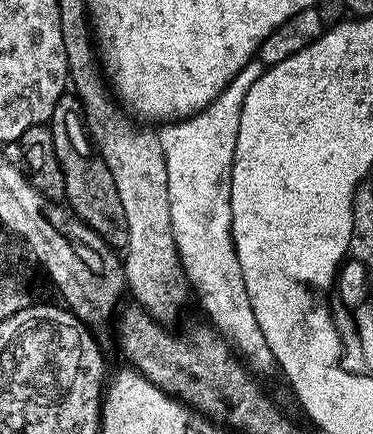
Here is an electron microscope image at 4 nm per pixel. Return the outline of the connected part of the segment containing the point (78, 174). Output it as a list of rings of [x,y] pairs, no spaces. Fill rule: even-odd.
[[[66,95],[59,99],[59,103],[55,103],[55,111],[53,112],[52,117],[49,118],[48,122],[49,130],[51,131],[51,135],[53,136],[53,142],[55,143],[55,159],[59,159],[59,167],[63,171],[63,183],[65,184],[65,201],[67,202],[68,208],[71,210],[73,208],[73,213],[78,222],[80,224],[88,227],[92,233],[98,233],[99,236],[106,241],[111,247],[118,247],[117,245],[121,245],[120,247],[128,246],[129,244],[129,232],[127,231],[127,215],[123,215],[123,203],[119,203],[119,191],[115,191],[115,179],[111,179],[111,171],[107,167],[107,163],[103,160],[103,158],[98,155],[97,150],[93,147],[93,142],[85,128],[85,123],[82,117],[81,107],[76,98],[73,95]]]

